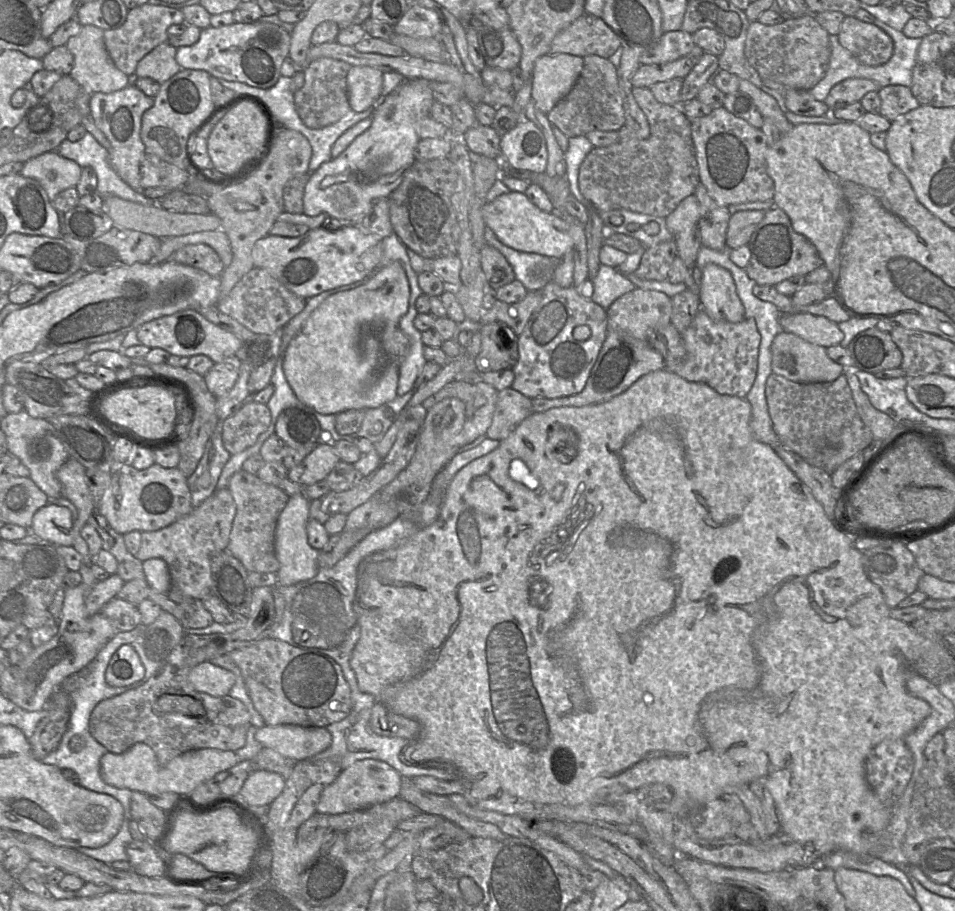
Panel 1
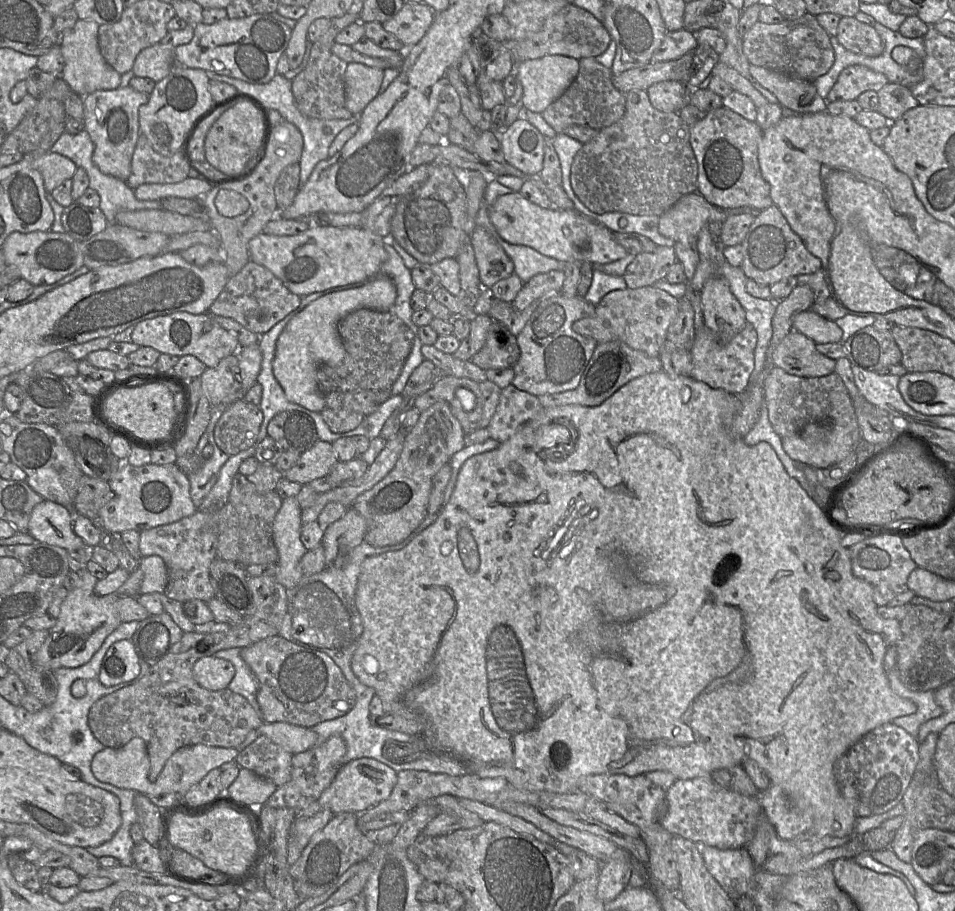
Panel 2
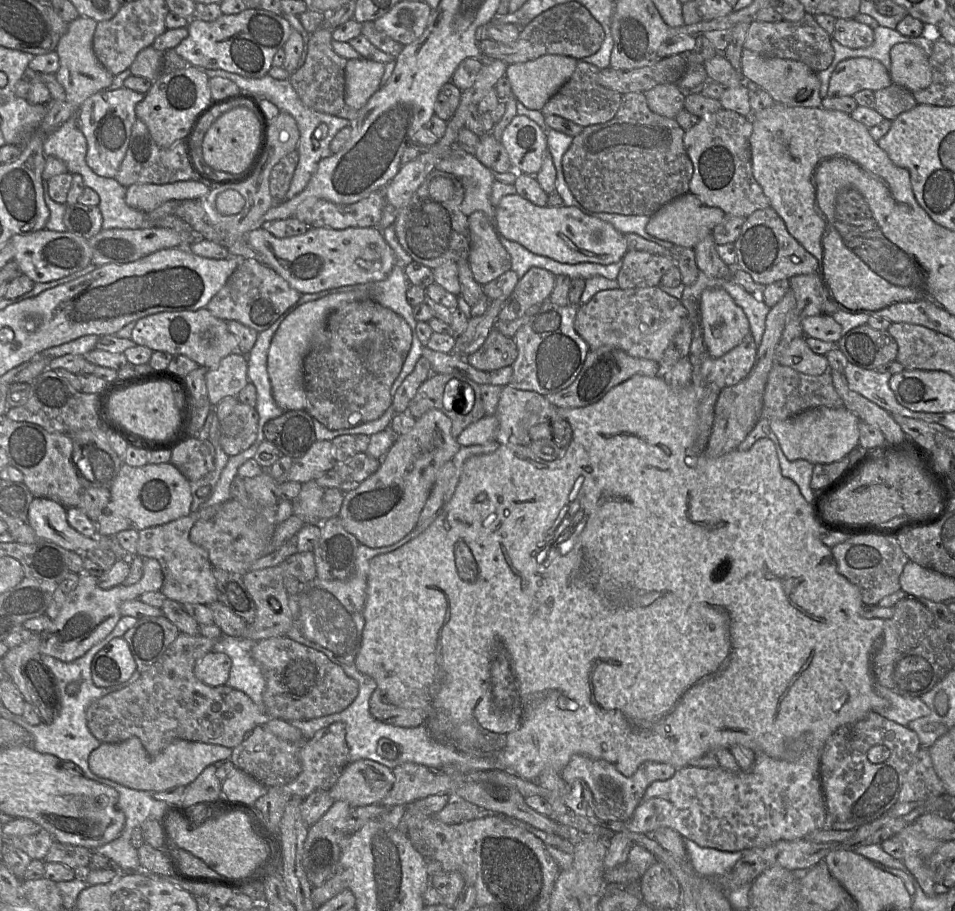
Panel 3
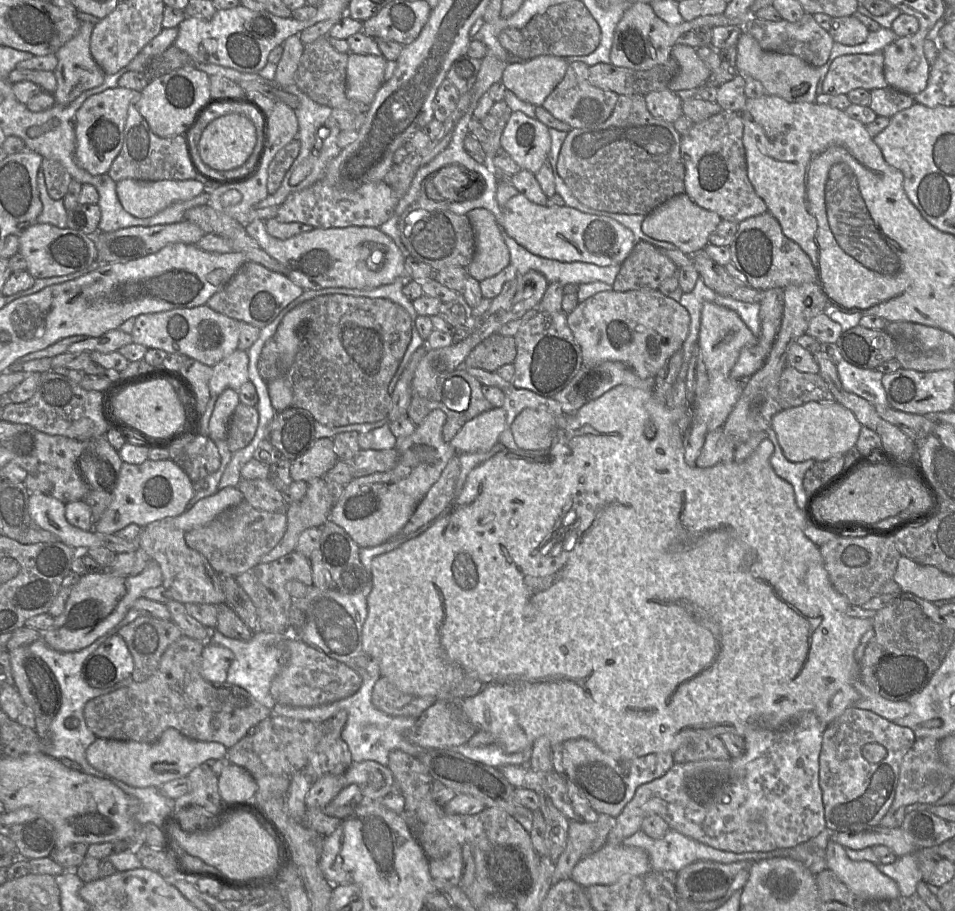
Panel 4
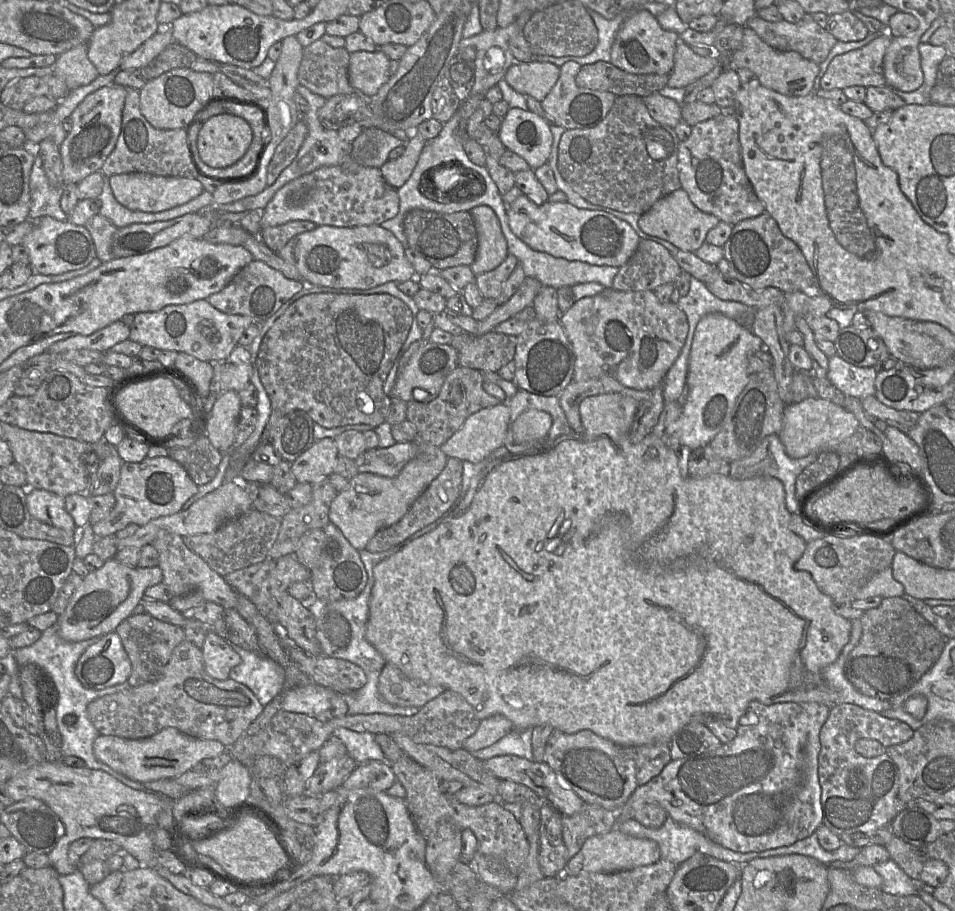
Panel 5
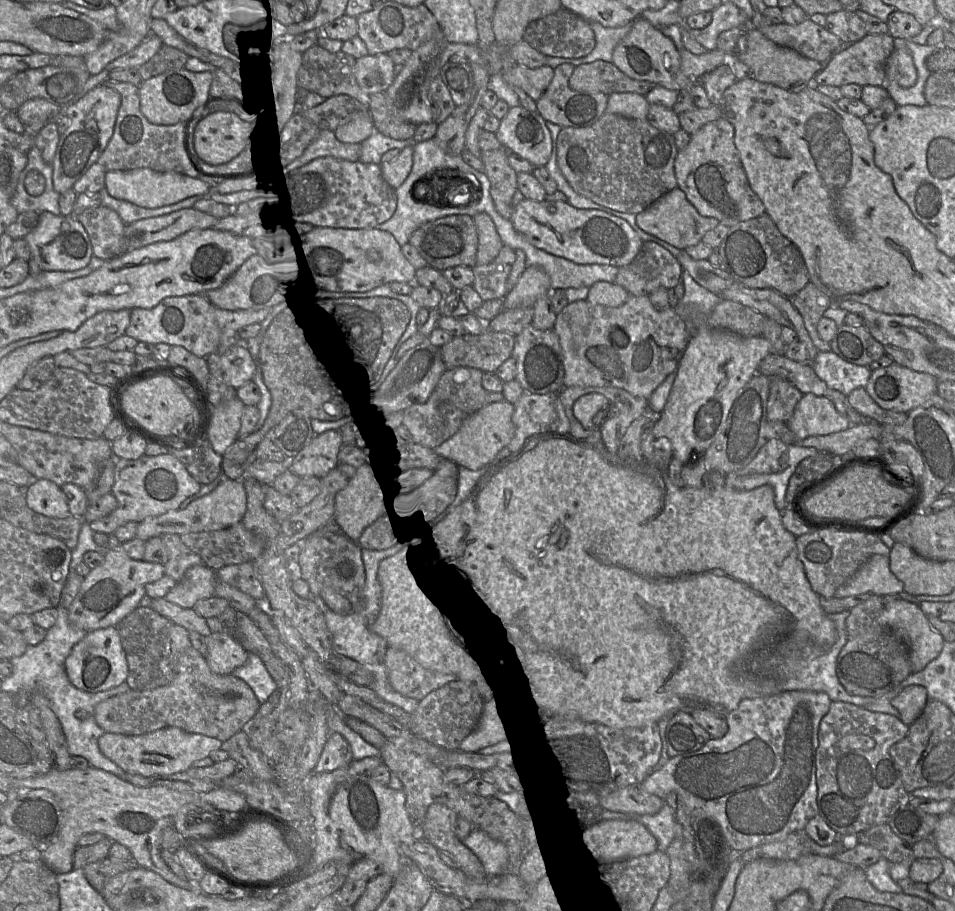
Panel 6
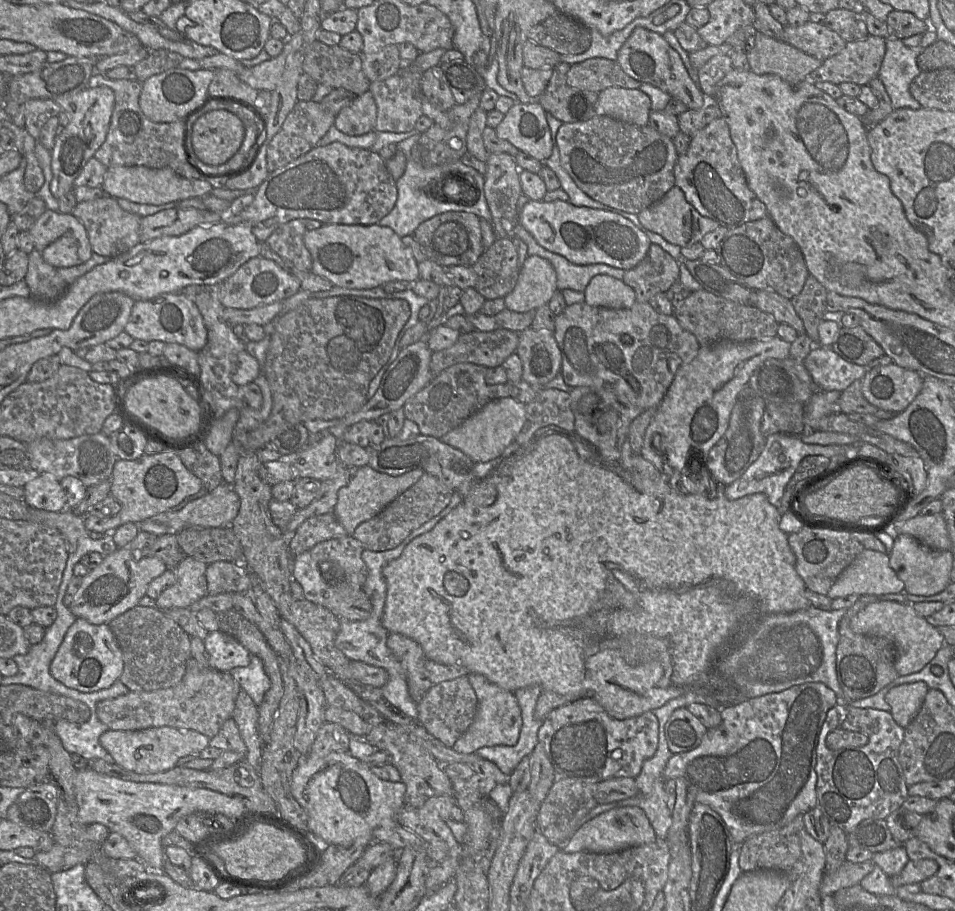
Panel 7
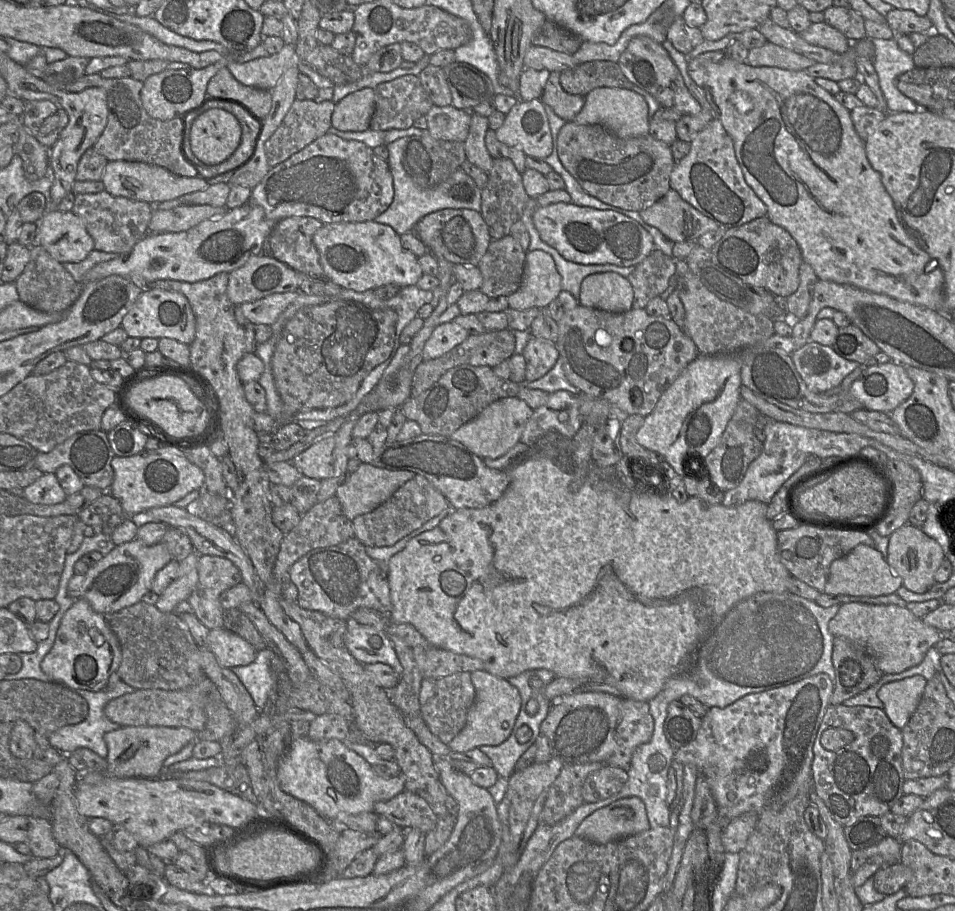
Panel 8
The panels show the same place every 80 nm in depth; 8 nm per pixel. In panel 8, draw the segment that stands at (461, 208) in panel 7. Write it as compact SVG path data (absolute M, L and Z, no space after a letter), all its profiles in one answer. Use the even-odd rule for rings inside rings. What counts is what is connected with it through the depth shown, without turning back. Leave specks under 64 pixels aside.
M402 137L389 144L383 144L387 146L389 151L387 163L393 177L394 199L388 209L374 219L375 222L391 226L400 236L404 233L414 232L415 226L424 216L438 210L451 208L471 209L477 212L481 211L481 196L477 196L474 204L469 203L469 201L466 199L467 196L469 198L470 195L453 197L456 195L454 192L452 192L452 189L454 187L462 188L463 185L467 183L464 179L460 179L453 186L446 182L437 184L433 187L424 188L418 186L407 174L403 166L403 154L409 141L409 137Z

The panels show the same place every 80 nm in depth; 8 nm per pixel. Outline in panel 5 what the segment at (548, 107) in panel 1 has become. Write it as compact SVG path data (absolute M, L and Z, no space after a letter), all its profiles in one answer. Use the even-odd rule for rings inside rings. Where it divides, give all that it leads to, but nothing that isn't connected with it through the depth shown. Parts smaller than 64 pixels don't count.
M550 62L514 63L504 79L517 92L539 102L551 91L560 75L560 67Z

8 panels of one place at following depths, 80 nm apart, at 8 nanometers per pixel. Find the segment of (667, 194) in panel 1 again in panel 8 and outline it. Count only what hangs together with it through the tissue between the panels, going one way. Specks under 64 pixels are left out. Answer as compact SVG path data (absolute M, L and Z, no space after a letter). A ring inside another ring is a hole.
M566 122L558 133L558 157L589 195L605 204L640 212L662 198L670 188L675 160L670 145L646 134L620 138L600 125Z

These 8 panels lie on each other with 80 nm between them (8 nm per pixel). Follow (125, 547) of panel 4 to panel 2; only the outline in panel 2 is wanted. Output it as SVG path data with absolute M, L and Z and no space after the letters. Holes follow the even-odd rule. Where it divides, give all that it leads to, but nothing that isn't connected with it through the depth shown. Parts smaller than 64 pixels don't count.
M42 500L32 510L28 533L37 541L59 546L69 551L86 547L84 540L73 530L72 506Z

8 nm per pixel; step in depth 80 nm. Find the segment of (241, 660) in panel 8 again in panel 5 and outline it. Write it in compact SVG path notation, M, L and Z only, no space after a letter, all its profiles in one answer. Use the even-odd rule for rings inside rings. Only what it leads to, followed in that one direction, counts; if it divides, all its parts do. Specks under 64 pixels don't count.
M208 631L202 646L206 672L217 680L229 678L230 670L241 663L232 645L214 631Z

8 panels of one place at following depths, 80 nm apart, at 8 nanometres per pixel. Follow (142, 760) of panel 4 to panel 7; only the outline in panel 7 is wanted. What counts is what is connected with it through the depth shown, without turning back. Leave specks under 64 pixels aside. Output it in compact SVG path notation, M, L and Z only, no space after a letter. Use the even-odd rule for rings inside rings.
M170 726L141 730L107 730L99 742L119 766L137 773L157 773L174 768L179 759L190 754L199 754L209 746L210 738L200 732Z

